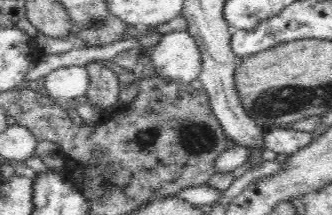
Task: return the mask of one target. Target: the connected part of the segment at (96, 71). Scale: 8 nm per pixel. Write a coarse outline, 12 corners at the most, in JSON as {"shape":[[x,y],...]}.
{"shape":[[99,60],[85,66],[87,102],[103,111],[120,99],[120,76]]}

